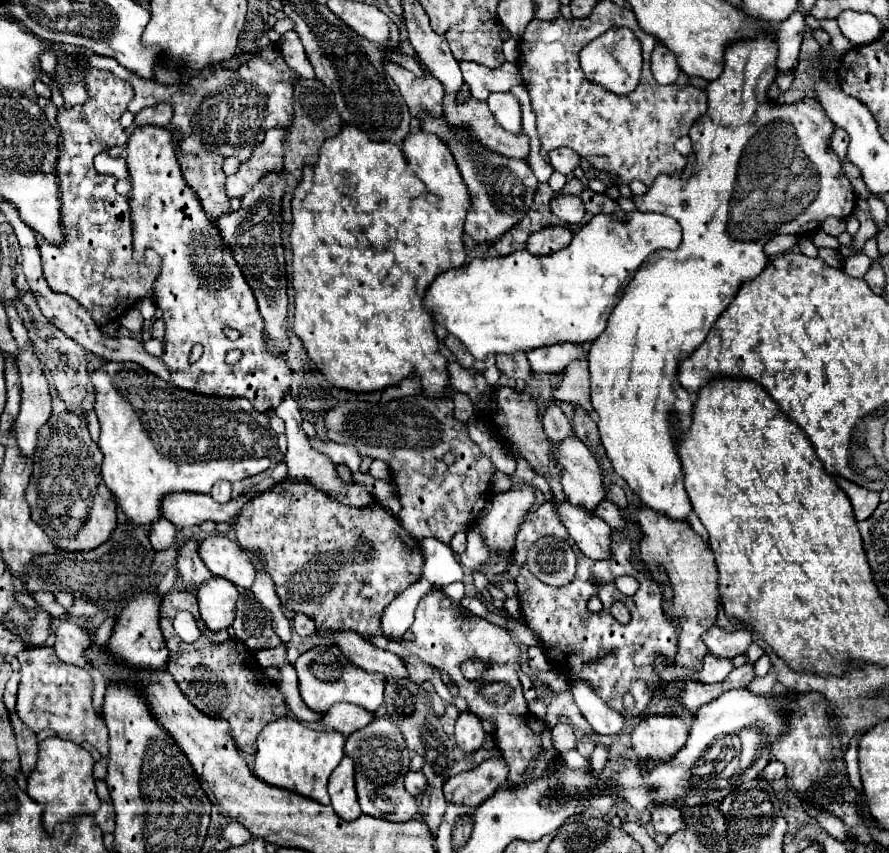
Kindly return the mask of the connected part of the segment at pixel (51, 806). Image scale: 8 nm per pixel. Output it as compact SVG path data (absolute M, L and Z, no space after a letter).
M46 738L38 746L38 760L32 772L28 774L28 786L26 794L44 806L42 812L42 826L50 834L52 828L58 822L66 822L82 812L94 814L98 808L98 796L96 796L96 786L94 786L94 776L92 776L92 766L94 760L90 752L86 752L82 746L72 744L70 740L62 738Z

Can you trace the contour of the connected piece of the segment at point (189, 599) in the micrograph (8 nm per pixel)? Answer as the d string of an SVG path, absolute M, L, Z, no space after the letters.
M172 590L168 592L164 598L162 598L162 616L160 616L160 628L164 632L164 638L166 638L166 644L168 644L168 650L170 650L170 658L168 658L168 672L174 676L176 684L180 686L180 690L184 692L184 696L204 714L212 716L212 718L224 718L226 722L230 722L230 728L232 728L232 738L234 738L234 744L238 750L246 752L246 754L254 754L256 752L256 736L260 734L260 730L272 722L274 718L282 718L286 716L286 704L284 704L284 698L282 694L278 692L276 684L272 684L266 674L262 672L254 652L242 644L238 644L238 640L226 640L226 642L210 642L208 636L200 636L194 644L184 644L180 640L180 636L176 636L174 628L172 628L172 620L174 620L174 614L176 610L190 610L196 618L196 624L200 630L206 630L204 622L200 620L200 614L198 614L198 604L196 604L196 596L188 590Z

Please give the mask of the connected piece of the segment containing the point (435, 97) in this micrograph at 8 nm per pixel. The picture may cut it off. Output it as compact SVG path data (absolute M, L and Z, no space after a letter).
M384 59L386 74L394 80L398 86L402 98L406 100L412 116L422 116L422 108L428 108L432 116L442 114L444 104L444 86L436 78L416 78L416 76L405 68L396 65L390 59Z

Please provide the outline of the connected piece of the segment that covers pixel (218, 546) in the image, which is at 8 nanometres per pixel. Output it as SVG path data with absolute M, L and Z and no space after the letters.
M214 534L200 542L200 558L212 576L226 578L234 586L248 590L256 578L256 568L248 552L224 534Z

